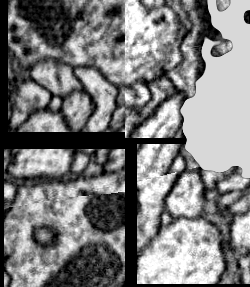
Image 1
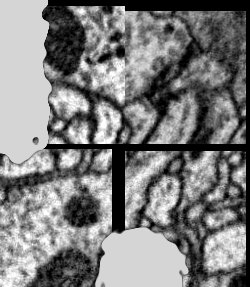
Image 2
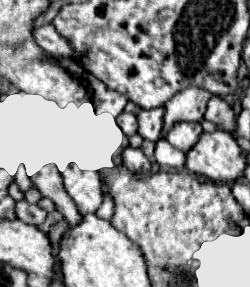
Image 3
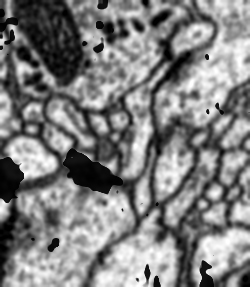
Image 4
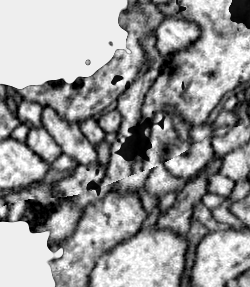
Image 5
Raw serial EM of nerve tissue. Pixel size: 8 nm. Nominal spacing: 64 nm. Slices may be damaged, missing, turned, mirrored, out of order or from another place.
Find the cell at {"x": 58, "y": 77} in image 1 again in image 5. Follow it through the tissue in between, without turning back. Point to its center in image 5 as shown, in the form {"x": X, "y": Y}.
{"x": 75, "y": 144}

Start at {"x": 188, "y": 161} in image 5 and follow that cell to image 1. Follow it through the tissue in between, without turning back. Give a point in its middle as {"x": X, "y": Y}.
{"x": 186, "y": 199}

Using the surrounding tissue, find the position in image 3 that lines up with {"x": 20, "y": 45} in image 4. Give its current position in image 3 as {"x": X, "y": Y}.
{"x": 229, "y": 45}

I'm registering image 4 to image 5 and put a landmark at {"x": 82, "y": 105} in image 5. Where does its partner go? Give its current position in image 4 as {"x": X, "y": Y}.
{"x": 92, "y": 102}

